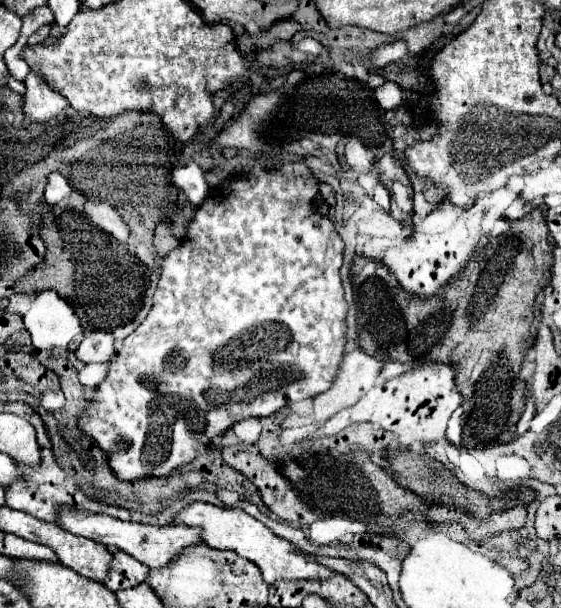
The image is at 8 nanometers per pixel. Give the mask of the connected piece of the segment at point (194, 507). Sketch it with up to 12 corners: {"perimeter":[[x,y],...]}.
{"perimeter":[[190,504],[174,524],[254,562],[262,580],[328,580],[334,570],[240,508]]}

